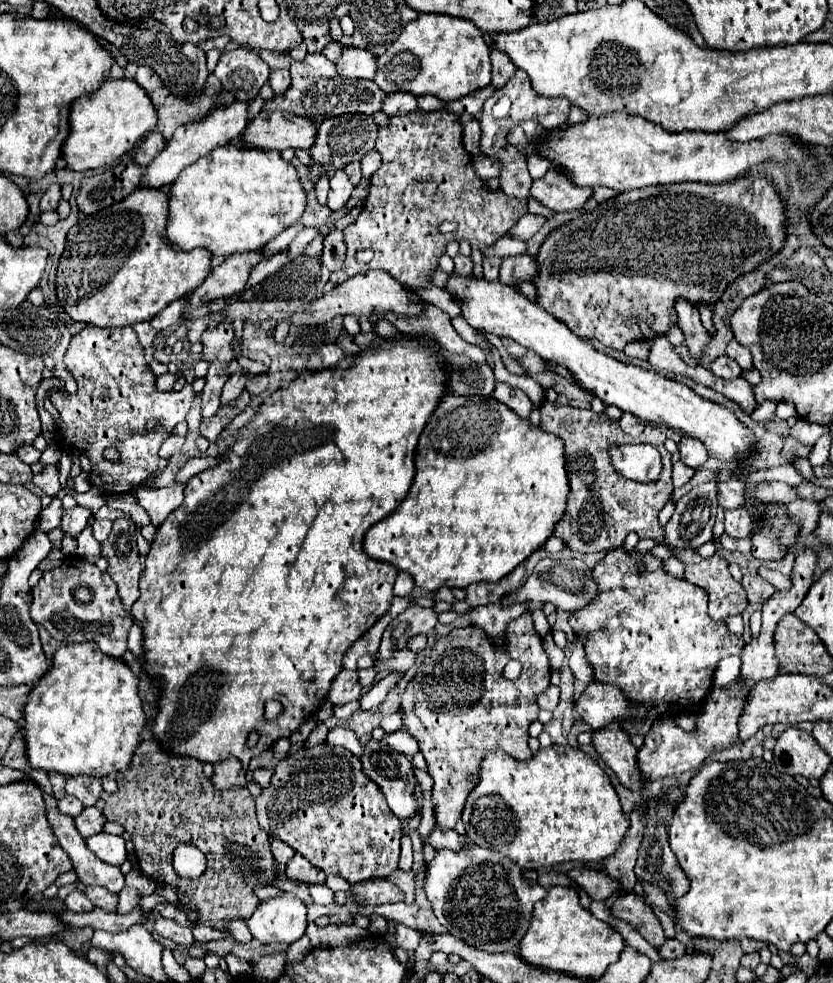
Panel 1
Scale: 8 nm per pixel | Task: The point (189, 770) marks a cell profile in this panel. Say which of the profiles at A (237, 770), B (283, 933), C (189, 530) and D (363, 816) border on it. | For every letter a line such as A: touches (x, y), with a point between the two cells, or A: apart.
A: touches (224, 789)
B: touches (252, 911)
C: touches (177, 754)
D: touches (258, 821)

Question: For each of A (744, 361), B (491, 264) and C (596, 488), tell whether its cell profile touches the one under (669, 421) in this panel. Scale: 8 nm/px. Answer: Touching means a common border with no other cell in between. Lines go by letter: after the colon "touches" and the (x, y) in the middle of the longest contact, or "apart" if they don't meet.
A: apart
B: touches (489, 280)
C: touches (656, 425)

